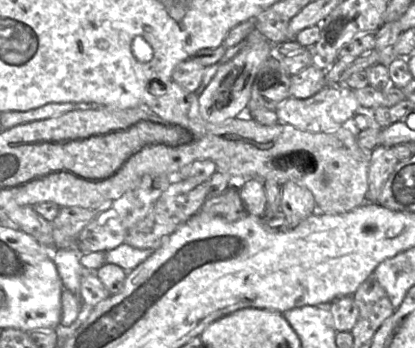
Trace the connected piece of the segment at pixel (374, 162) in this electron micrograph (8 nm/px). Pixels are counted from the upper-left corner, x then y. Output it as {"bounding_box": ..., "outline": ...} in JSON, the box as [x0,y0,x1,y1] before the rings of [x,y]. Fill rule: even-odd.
{"bounding_box":[367,146,398,203],"outline":[[[377,146],[369,152],[367,202],[377,203],[386,180],[398,162],[391,147]]]}

